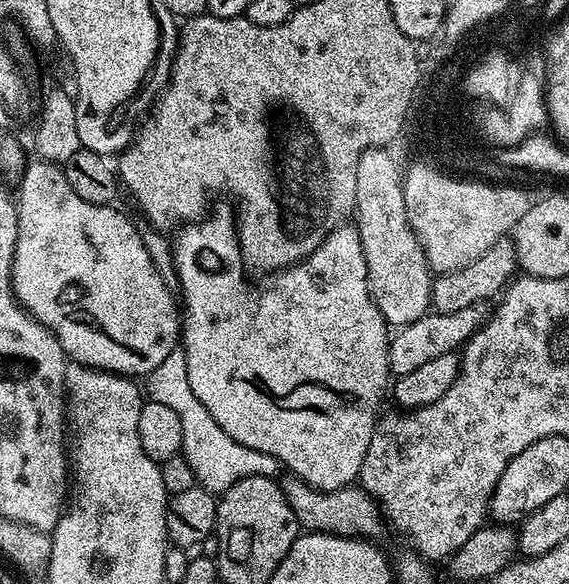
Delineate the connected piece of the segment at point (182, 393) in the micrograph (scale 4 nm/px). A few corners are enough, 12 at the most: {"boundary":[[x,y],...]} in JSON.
{"boundary":[[182,348],[145,375],[146,397],[177,414],[195,481],[224,492],[281,467],[237,444],[189,388]]}

